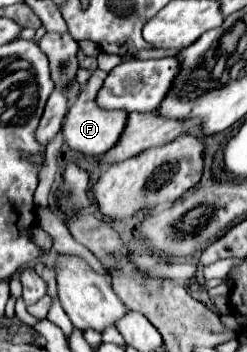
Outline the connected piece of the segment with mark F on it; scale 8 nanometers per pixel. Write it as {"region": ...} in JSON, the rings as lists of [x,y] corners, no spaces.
{"region":[[[95,69],[93,75],[89,77],[87,85],[81,89],[77,101],[73,103],[73,107],[69,109],[65,123],[63,123],[63,137],[65,143],[75,149],[75,151],[83,151],[83,153],[91,153],[91,155],[103,155],[107,153],[111,147],[117,145],[117,141],[121,139],[123,131],[125,131],[125,123],[127,123],[127,111],[121,109],[113,109],[107,111],[103,107],[97,105],[97,93],[103,87],[103,81],[107,77],[107,71]]]}

